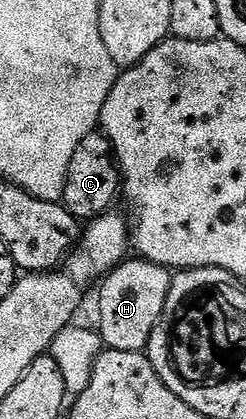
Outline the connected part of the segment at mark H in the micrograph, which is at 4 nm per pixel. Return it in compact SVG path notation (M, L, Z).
M125 259L99 282L100 325L98 332L103 344L118 351L147 350L154 327L166 307L173 274L165 265L143 259Z

